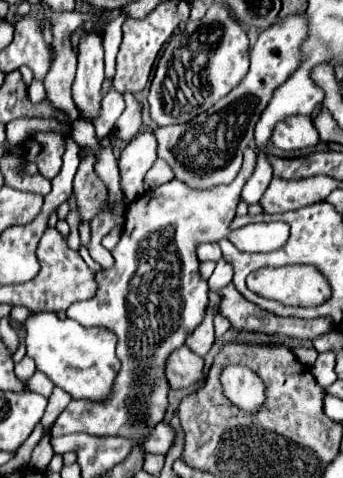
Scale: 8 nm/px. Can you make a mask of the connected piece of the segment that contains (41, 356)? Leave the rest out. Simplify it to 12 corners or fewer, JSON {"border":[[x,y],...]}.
{"border":[[56,313],[26,319],[28,357],[72,399],[106,401],[116,335]]}

